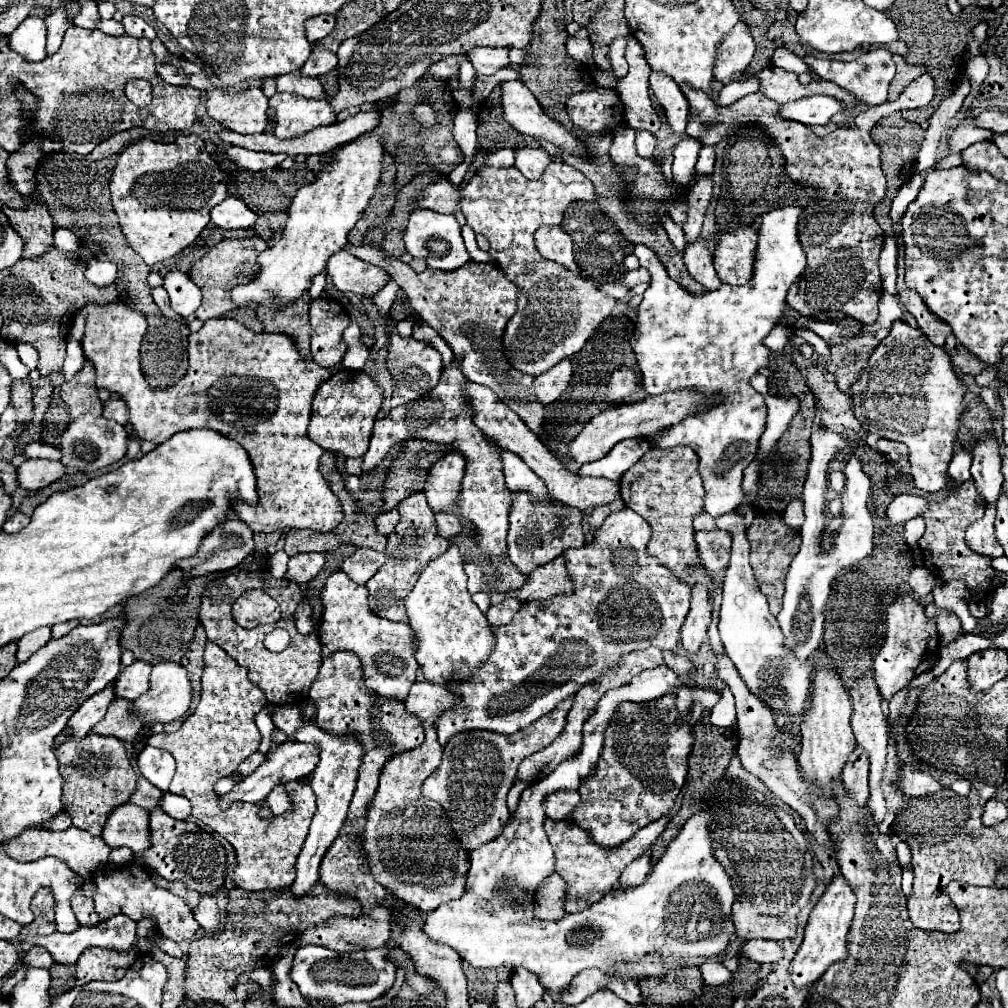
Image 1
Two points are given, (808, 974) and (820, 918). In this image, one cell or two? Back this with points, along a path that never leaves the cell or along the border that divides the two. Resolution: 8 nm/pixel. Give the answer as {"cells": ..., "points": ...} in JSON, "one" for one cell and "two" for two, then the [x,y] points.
{"cells":"one","points":[[825,957]]}

